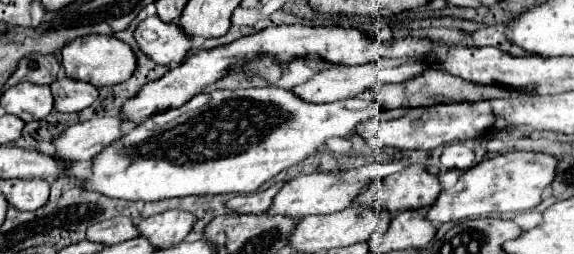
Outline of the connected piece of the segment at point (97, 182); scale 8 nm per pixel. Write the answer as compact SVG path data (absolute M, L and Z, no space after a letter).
M279 86L211 90L195 96L181 108L155 114L145 124L127 132L125 138L107 146L101 154L97 154L93 162L93 176L85 178L85 188L111 198L145 202L197 194L249 194L281 170L287 170L315 154L329 138L351 138L357 124L377 118L381 108L379 100L363 98L337 100L329 104L301 102L297 94Z

